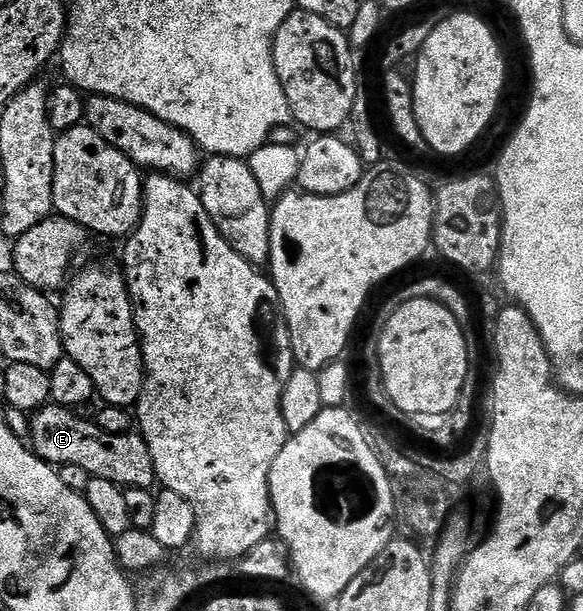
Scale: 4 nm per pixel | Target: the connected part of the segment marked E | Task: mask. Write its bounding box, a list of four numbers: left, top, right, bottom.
[29,403,157,490]

